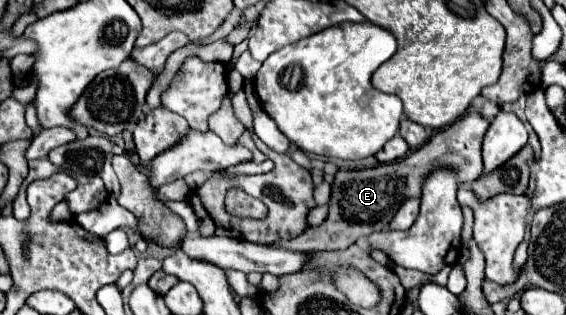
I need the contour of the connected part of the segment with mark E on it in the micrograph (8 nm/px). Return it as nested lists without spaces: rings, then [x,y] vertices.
[[[471,110],[449,128],[439,130],[427,144],[401,160],[365,170],[337,170],[325,222],[319,226],[309,226],[301,236],[293,240],[275,240],[273,246],[291,250],[345,250],[361,236],[367,238],[377,230],[389,228],[389,222],[393,220],[401,204],[407,198],[419,198],[425,178],[437,168],[453,168],[459,176],[459,182],[463,184],[477,180],[483,172],[481,142],[487,128],[489,122],[483,120],[475,110]]]

